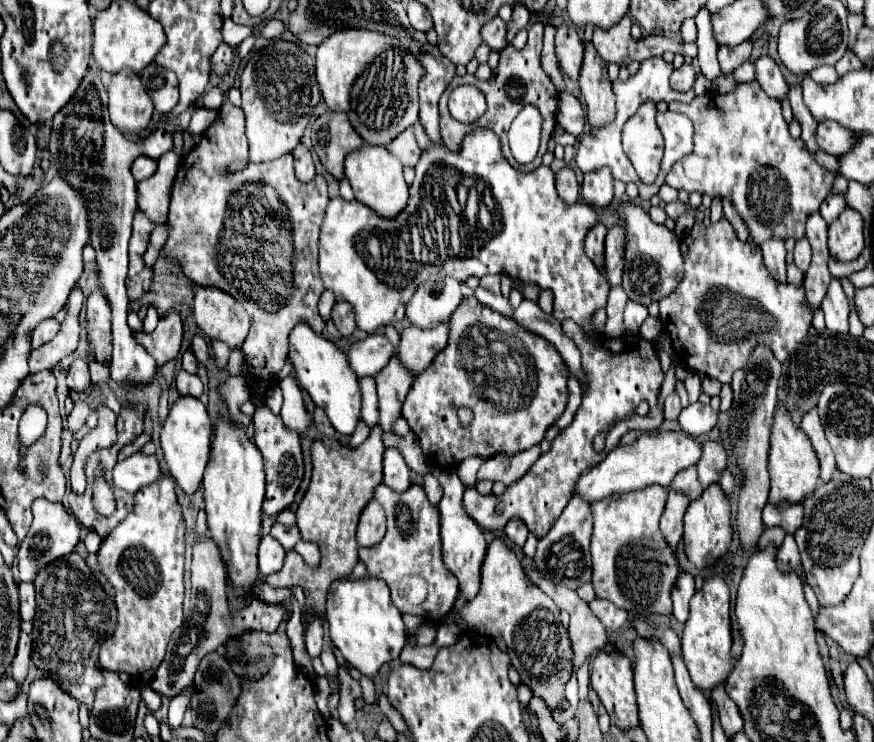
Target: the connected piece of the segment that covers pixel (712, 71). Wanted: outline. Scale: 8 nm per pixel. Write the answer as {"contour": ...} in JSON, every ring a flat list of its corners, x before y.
{"contour":[[702,8,696,16,696,26,698,26,698,64,700,64,700,72,708,78,708,80,714,80,716,76,720,76,720,66,718,66,718,58,716,58,716,52,718,52,718,44,714,40,714,34,712,34,712,24,710,24,710,16,708,16,708,10]]}

